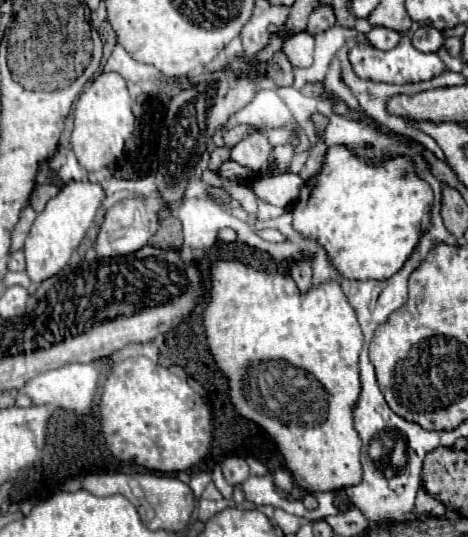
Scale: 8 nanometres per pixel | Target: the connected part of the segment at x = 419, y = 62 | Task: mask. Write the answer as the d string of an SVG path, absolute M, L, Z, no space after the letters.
M407 35L401 37L399 45L389 49L389 51L381 51L371 47L367 41L357 41L351 49L349 49L349 61L353 65L353 71L357 77L361 79L369 79L369 81L381 81L381 83L395 83L395 85L405 85L405 83L419 83L419 81L429 81L441 73L447 71L445 63L439 59L437 53L421 53L421 51L413 51L411 39Z

